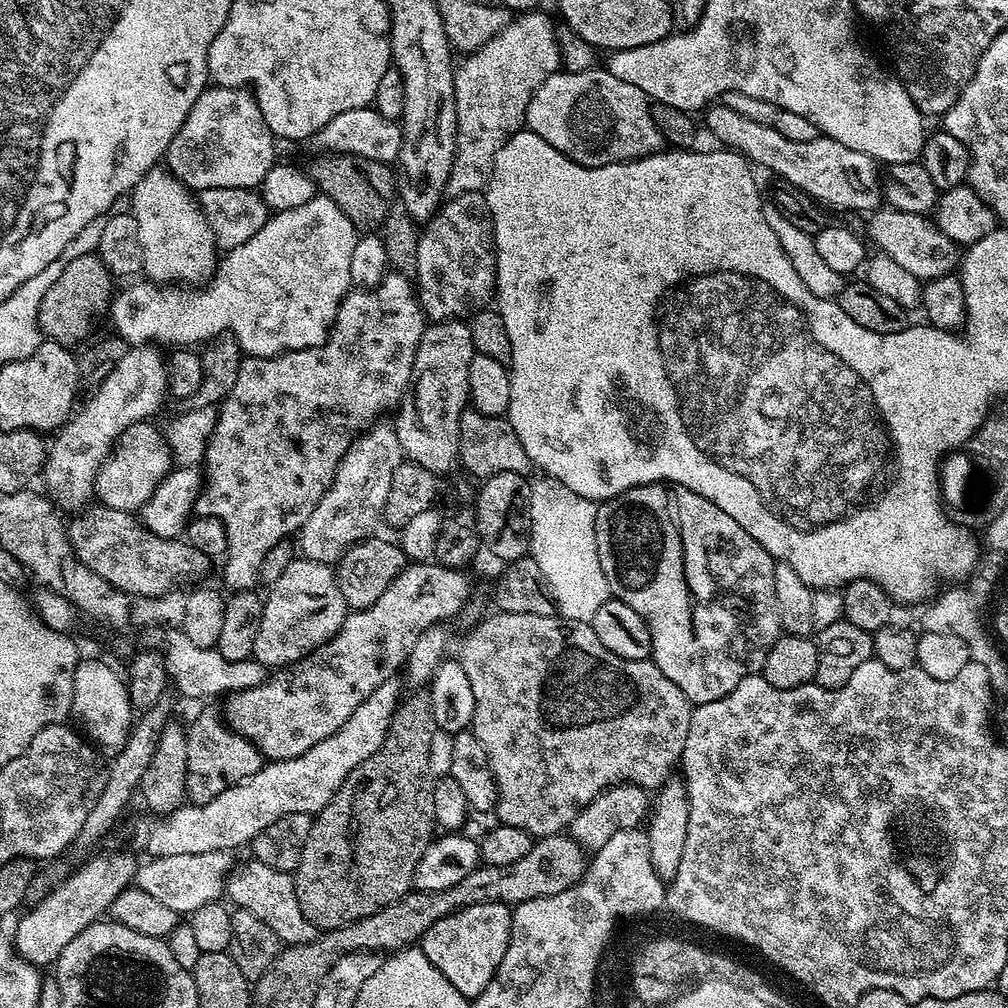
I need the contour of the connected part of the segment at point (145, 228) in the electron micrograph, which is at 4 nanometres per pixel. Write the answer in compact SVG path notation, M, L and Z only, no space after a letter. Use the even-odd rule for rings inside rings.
M164 166L150 169L137 182L130 195L132 217L138 222L138 238L142 238L143 275L148 275L145 277L149 281L165 286L196 286L207 281L218 267L218 245L212 235L211 226L204 217L199 199Z

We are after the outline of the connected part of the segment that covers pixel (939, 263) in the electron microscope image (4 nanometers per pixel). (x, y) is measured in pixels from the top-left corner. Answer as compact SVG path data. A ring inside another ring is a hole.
M884 206L873 211L867 220L868 232L880 247L877 249L883 255L894 258L894 262L914 274L916 280L927 282L957 271L962 259L961 249L946 234L942 234L942 230L927 215L919 216Z

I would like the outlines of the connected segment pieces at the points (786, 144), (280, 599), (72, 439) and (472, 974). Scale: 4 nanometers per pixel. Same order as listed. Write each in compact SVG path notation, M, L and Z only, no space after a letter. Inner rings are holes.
M723 102L713 103L704 114L705 126L712 131L714 139L724 143L721 145L725 149L739 152L753 165L769 168L774 175L784 179L781 181L785 185L802 190L823 205L868 214L881 203L882 180L876 177L878 164L872 157L850 150L850 146L842 146L842 142L829 136L820 135L810 142L790 142L790 138L782 138L782 134L778 134L775 126L750 122L750 118L734 114L734 110L727 108Z
M307 558L293 559L282 578L267 589L252 656L265 666L293 664L327 642L342 626L349 611L336 580L330 575L329 565Z
M156 346L129 347L127 354L117 360L108 376L99 382L88 405L81 412L79 409L55 433L56 441L51 441L48 457L44 459L42 481L57 509L83 509L89 503L87 500L93 499L98 487L96 475L112 455L121 434L130 426L145 423L166 400L170 368L167 363L164 365L158 349Z
M500 902L470 904L434 922L434 926L424 932L418 947L446 974L446 982L450 982L458 994L475 998L490 986L490 978L494 978L502 954L506 954L512 933L512 914L513 909Z

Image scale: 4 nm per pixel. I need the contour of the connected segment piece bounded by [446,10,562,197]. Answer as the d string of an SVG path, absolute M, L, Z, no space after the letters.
M529 10L509 19L508 25L497 36L490 38L486 46L477 52L469 52L459 61L454 72L454 110L456 111L456 149L450 166L450 178L446 189L449 197L461 196L467 192L484 192L494 174L494 162L498 150L515 132L525 127L528 103L532 96L546 82L548 76L561 71L560 41L558 31L552 25L544 10Z

